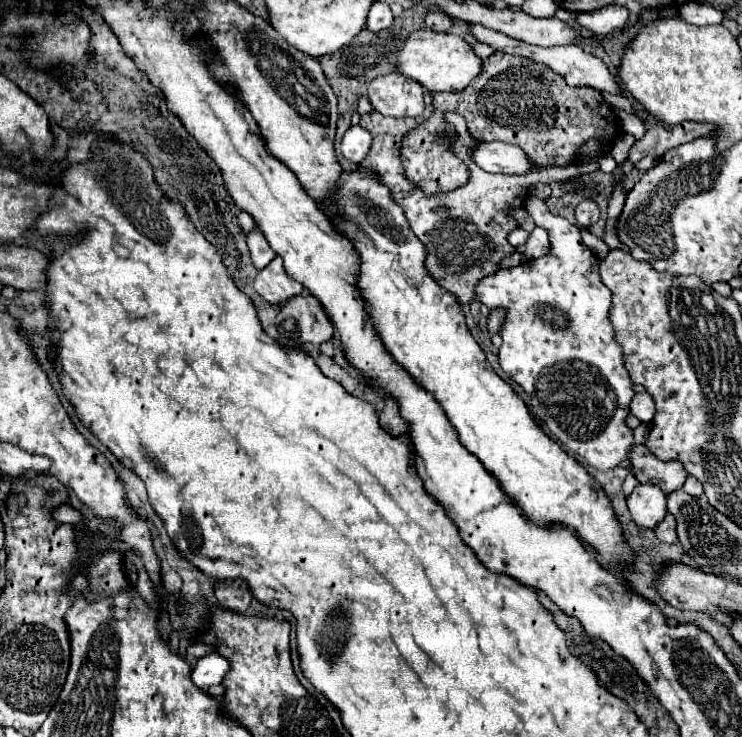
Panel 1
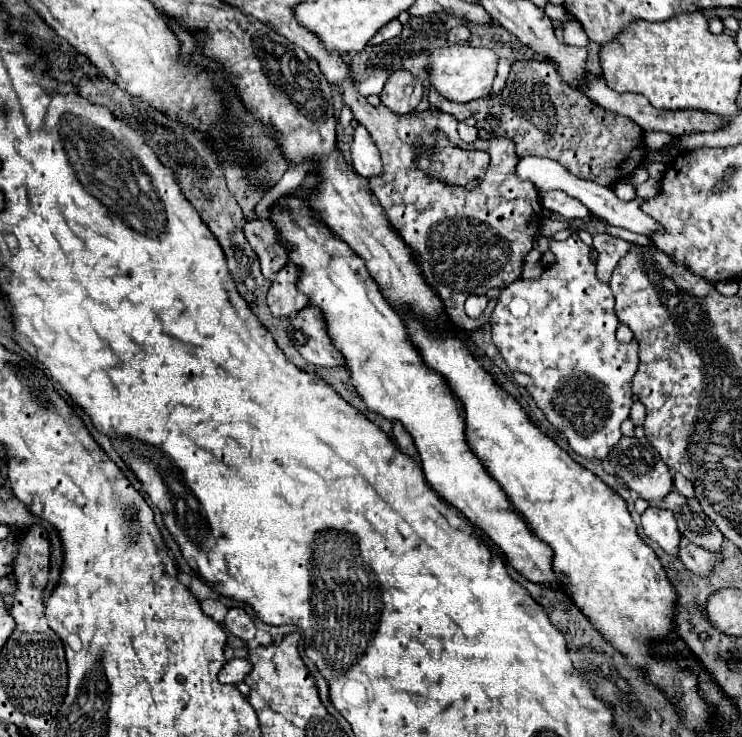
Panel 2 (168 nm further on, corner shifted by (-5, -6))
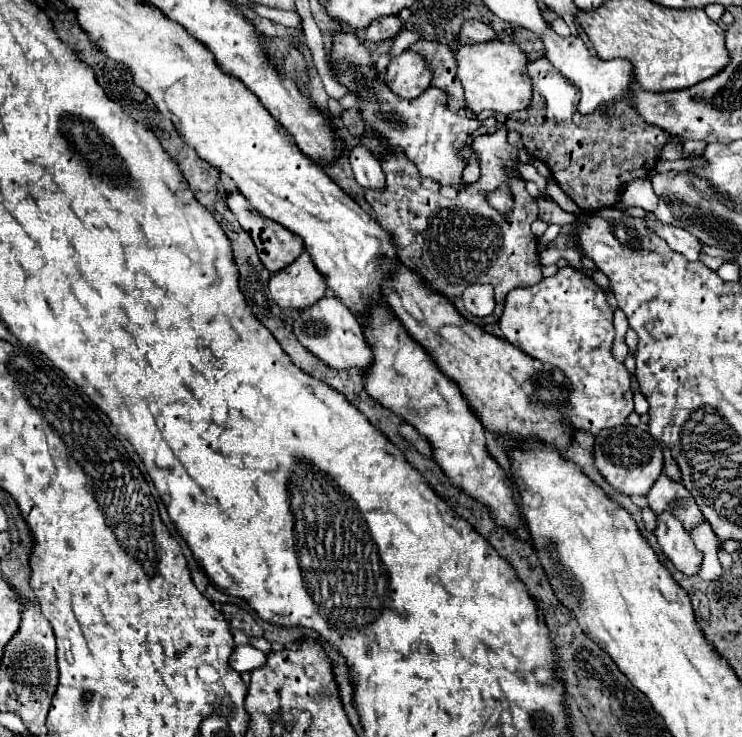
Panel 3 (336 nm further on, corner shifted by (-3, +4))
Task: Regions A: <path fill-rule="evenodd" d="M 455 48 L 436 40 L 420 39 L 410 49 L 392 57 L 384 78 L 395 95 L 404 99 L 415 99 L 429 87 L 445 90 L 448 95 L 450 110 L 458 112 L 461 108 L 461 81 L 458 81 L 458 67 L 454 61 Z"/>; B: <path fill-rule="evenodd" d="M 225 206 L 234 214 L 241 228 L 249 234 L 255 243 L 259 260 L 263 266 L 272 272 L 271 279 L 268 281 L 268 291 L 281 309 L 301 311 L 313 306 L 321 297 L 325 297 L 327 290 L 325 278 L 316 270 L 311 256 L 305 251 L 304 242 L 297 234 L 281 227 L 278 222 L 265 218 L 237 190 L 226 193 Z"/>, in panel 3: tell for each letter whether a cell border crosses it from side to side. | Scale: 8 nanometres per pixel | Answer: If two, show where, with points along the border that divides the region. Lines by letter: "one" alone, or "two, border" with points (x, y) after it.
A: two, border (410, 49), (414, 49), (425, 61), (432, 74), (432, 84)
B: two, border (304, 251), (293, 261), (272, 273)

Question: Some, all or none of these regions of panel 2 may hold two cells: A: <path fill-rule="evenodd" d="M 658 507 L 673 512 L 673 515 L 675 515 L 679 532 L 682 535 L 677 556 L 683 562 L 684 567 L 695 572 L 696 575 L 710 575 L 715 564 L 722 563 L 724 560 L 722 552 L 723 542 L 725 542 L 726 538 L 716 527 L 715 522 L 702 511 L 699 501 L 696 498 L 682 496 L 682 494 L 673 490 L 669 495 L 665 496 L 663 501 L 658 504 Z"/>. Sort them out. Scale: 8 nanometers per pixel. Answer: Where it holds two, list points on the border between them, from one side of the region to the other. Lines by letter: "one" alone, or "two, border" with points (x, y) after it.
A: two, border (682, 537), (687, 537), (693, 543), (705, 548), (709, 552), (721, 553)

